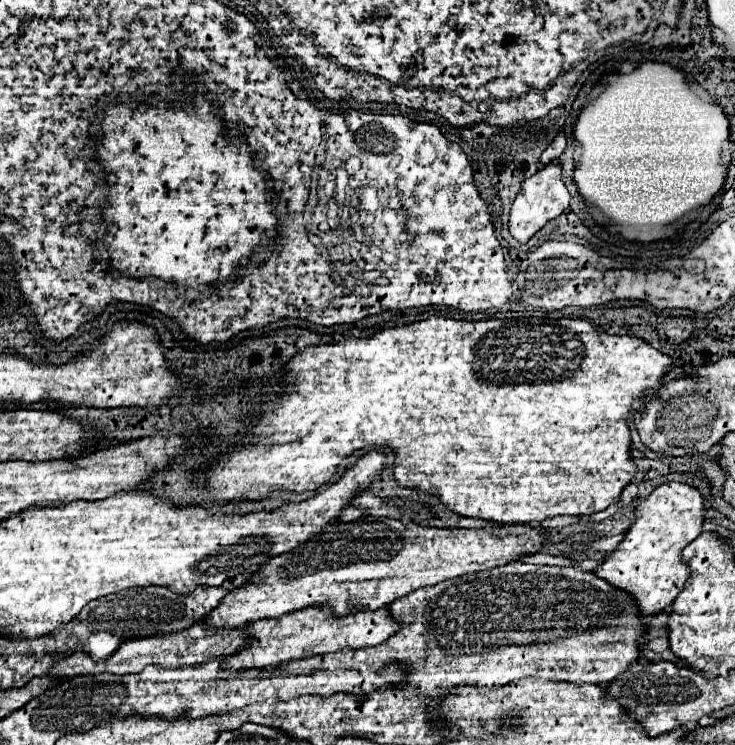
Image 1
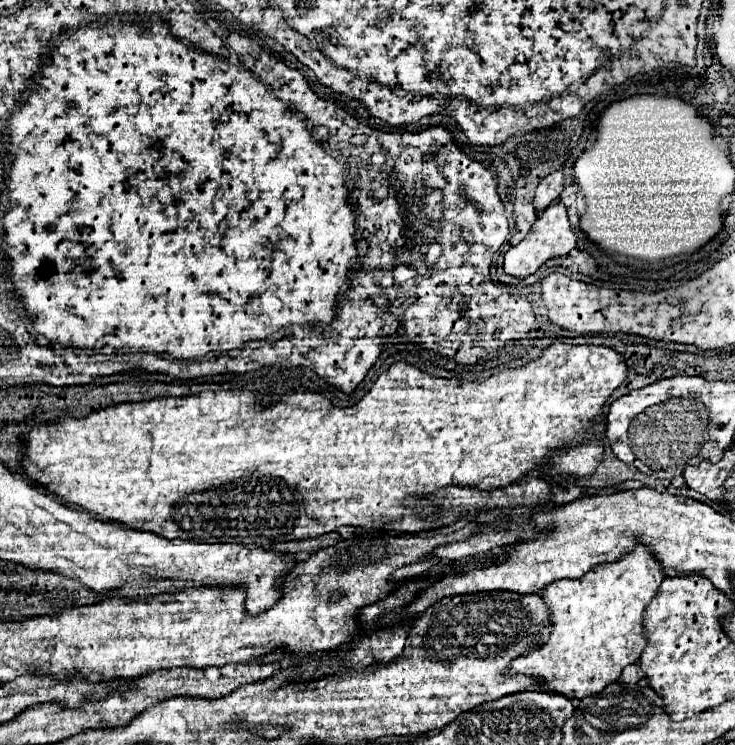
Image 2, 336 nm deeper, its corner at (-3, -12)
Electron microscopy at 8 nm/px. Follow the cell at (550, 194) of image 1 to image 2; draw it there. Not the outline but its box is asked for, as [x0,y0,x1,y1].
[503,202,577,278]

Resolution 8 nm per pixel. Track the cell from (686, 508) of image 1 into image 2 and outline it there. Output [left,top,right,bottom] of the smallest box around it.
[511,544,665,698]

